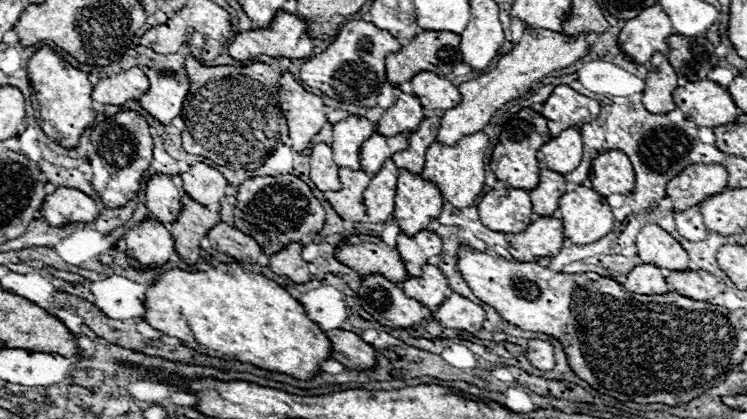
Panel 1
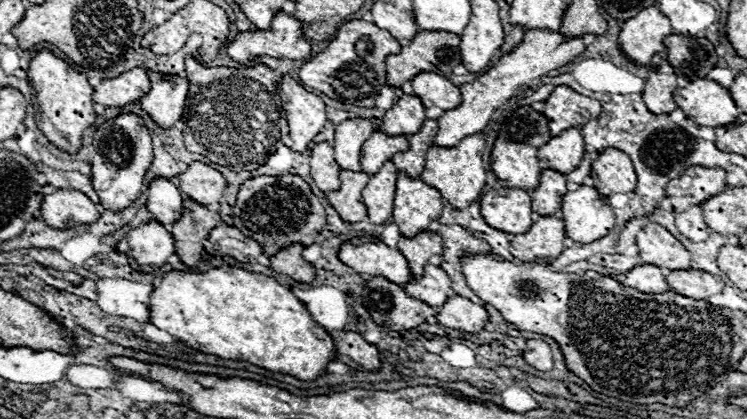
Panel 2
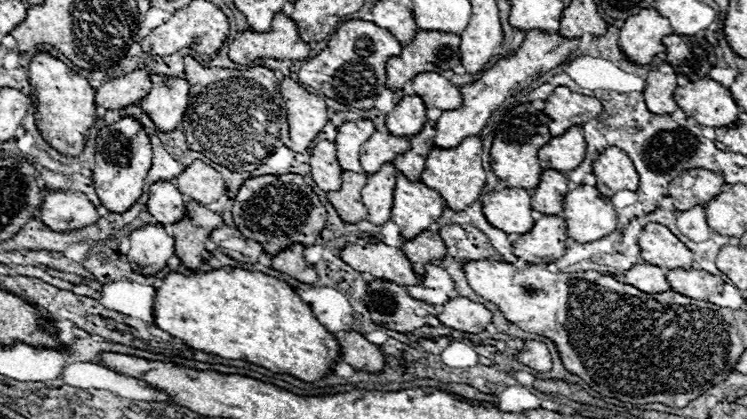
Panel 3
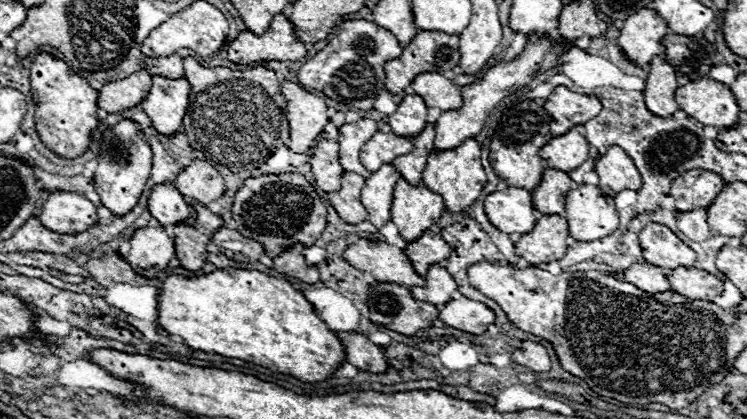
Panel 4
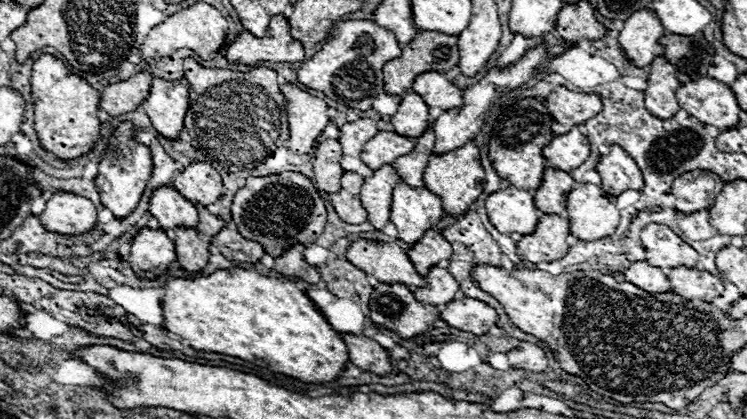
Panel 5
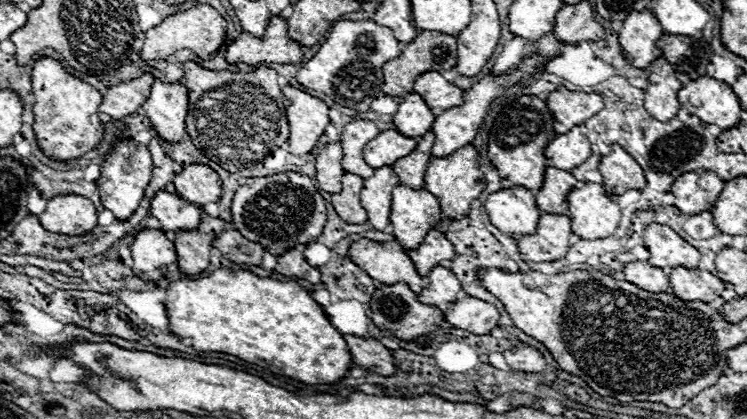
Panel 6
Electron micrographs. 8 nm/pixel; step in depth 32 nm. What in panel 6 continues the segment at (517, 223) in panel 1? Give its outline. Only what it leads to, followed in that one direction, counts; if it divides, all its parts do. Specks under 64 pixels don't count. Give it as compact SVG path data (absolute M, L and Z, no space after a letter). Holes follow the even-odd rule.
M512 186L498 190L486 198L484 204L490 222L502 232L512 234L532 234L536 232L540 210L536 208L536 196L532 190L522 186Z

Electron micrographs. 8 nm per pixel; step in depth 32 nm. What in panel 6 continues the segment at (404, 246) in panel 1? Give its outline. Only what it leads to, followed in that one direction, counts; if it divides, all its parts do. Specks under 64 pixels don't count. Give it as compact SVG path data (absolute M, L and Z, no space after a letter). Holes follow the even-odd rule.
M430 230L424 236L422 244L416 250L410 250L408 256L414 262L416 272L420 276L428 276L436 264L440 264L442 260L452 260L454 246L446 240L446 236L442 232Z

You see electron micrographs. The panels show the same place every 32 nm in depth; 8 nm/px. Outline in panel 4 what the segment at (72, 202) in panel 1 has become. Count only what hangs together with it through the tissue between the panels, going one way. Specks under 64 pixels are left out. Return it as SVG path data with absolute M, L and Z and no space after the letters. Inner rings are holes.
M52 192L42 204L40 222L52 232L84 232L98 222L96 206L78 192Z

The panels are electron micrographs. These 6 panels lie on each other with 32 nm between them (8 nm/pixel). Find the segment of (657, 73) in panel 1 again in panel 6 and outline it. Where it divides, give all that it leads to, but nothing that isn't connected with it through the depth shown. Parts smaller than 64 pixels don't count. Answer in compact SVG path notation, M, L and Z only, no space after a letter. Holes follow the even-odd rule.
M662 56L656 58L650 64L650 76L648 76L648 88L646 92L646 108L650 116L656 116L656 120L670 120L678 114L680 102L676 98L676 92L680 88L680 80L674 74L672 64L668 64Z

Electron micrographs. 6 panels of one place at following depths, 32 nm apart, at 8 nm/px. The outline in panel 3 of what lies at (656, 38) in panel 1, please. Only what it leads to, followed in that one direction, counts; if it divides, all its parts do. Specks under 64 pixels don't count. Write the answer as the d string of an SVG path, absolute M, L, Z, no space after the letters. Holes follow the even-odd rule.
M644 8L636 16L624 20L620 28L620 48L624 48L630 60L646 66L656 54L666 52L662 38L668 34L672 34L668 20L664 20L656 8Z

